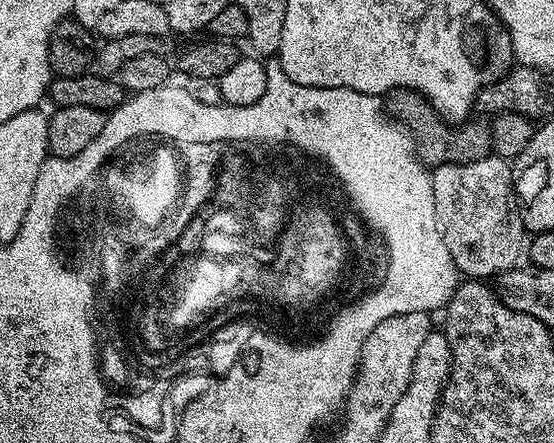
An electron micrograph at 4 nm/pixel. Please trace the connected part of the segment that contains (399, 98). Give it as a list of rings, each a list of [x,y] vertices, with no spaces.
[[[391,88],[385,93],[384,107],[395,121],[401,122],[408,129],[418,159],[427,166],[480,162],[485,156],[491,155],[490,129],[485,123],[462,122],[451,126],[420,93],[410,88]]]

